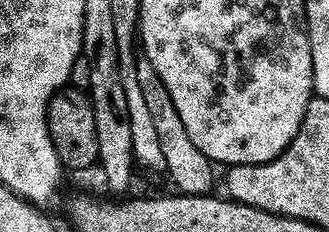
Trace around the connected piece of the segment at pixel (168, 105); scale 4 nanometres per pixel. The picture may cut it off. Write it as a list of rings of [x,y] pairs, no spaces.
[[[138,55],[135,59],[137,80],[140,82],[140,91],[144,95],[144,101],[148,111],[152,115],[152,123],[156,129],[157,141],[160,143],[161,156],[165,159],[165,172],[169,176],[173,187],[178,193],[187,195],[208,195],[213,186],[214,165],[208,160],[185,131],[185,124],[169,97],[169,90],[165,88],[161,78],[157,76],[153,64],[149,63],[146,55]]]

